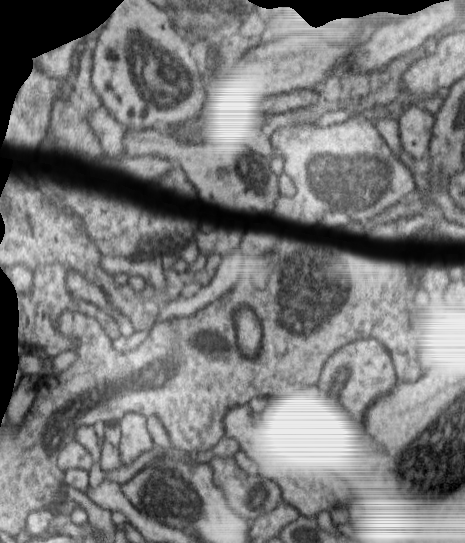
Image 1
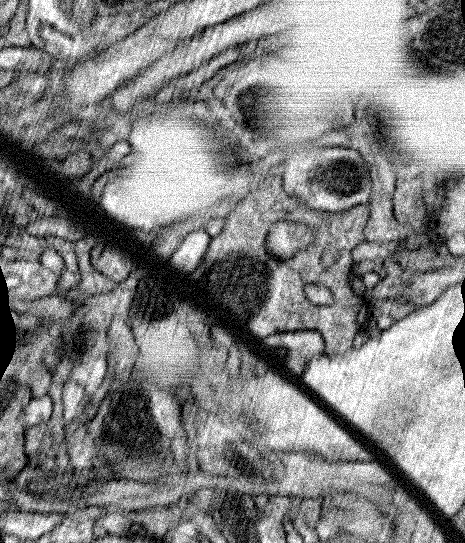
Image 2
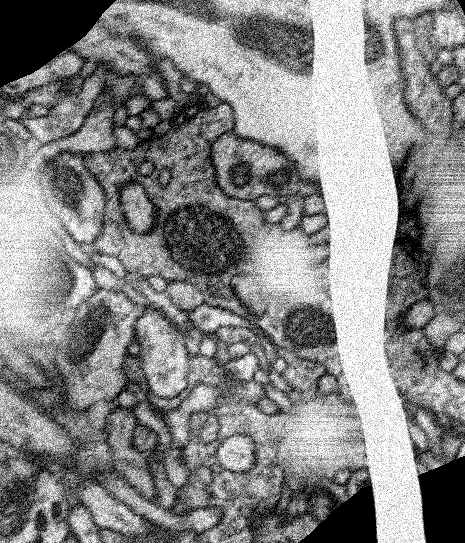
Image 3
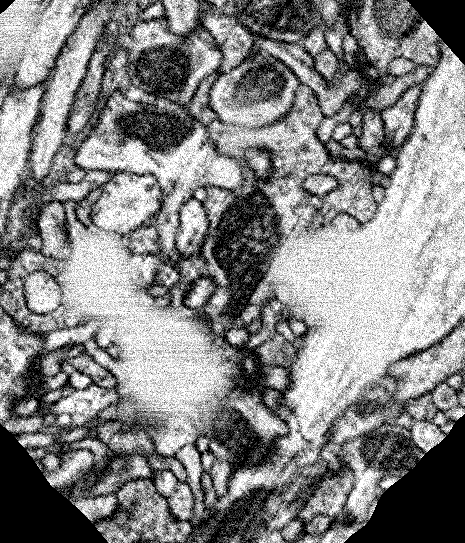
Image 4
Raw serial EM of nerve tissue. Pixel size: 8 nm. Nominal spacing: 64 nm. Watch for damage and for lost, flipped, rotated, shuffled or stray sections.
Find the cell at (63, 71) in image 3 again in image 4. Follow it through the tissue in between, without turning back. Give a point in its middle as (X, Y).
(401, 67)

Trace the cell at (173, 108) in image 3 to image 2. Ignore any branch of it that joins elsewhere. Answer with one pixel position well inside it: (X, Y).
(390, 287)

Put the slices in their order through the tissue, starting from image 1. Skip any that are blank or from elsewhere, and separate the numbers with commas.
1, 3, 2, 4

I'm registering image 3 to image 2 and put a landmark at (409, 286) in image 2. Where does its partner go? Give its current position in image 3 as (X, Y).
(142, 83)

